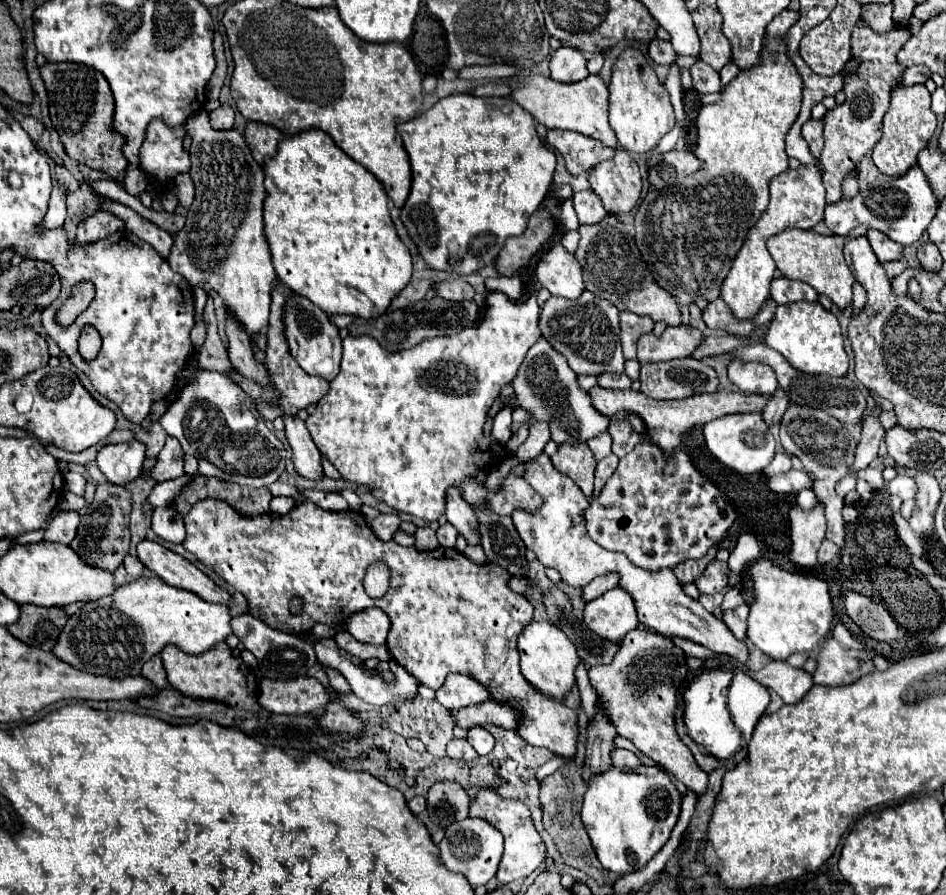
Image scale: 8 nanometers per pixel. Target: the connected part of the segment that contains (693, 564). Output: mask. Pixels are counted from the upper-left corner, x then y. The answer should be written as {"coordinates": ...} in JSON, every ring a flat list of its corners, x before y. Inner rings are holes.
{"coordinates":[[711,547,701,559,681,561,681,563,673,569,673,573,677,575,677,579,679,579,681,583,691,583,691,581,709,565,709,561,715,557,715,553,717,553,717,547]]}

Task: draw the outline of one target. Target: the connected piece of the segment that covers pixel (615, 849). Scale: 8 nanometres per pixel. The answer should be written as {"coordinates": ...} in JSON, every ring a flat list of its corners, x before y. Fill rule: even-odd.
{"coordinates":[[613,767,609,773,589,779,581,817,601,865,607,871,627,875,643,869,669,841,679,819,679,811,681,795,665,771,657,767,643,767,643,771,637,773]]}

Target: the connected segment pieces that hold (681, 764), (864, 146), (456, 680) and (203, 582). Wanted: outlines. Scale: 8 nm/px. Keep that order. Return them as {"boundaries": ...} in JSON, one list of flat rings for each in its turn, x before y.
{"boundaries":[[[635,629,625,635,613,665,589,667,589,679,597,689,601,703,609,709,609,715,613,715,613,725,617,725,619,735,627,737,641,753,663,765,693,793,703,795,709,787,707,773,697,765,693,753,679,739,673,719,677,693,685,685,687,671,685,653,677,645,653,631]],[[863,19,857,21,851,35,851,55,861,65,853,73,845,73,845,103,825,113,825,149,821,153,823,163,823,185,827,189,827,203,837,203,843,199,841,181,855,169,861,157,875,147,881,139,881,121,889,107,891,91,901,81,905,71,897,63,897,51,909,41,911,33,905,25,893,27,887,33,873,31]],[[449,675,445,685,437,689,437,701,445,705,447,709,461,709,467,705,477,705,481,701,487,701,491,695,485,685,481,685,473,677,465,675]],[[143,541,143,545,137,545,137,557,147,569,155,571,165,583,197,593,201,599,209,603,231,605,229,591,215,585,215,581,209,579,203,571,199,571,191,561,161,547,159,543]]]}

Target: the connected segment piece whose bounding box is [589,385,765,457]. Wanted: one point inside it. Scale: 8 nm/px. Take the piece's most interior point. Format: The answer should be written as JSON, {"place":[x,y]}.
{"place":[667,422]}

